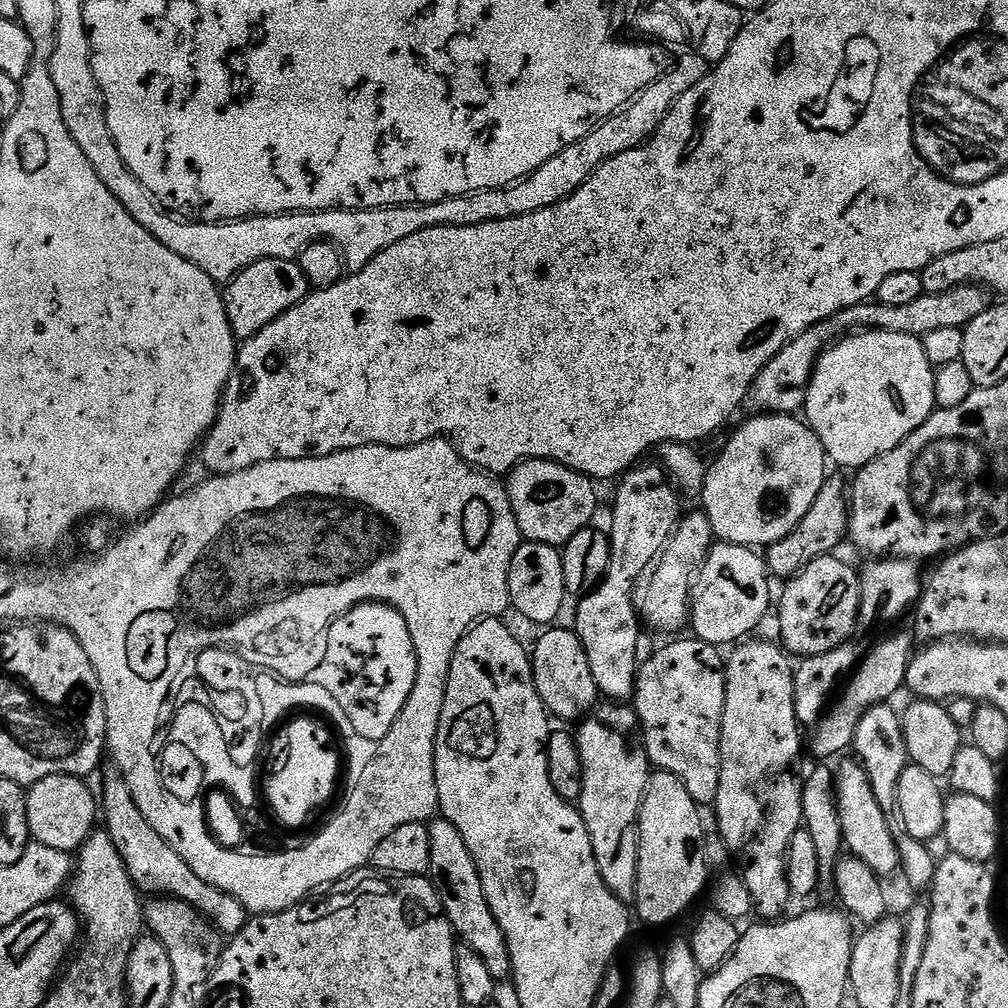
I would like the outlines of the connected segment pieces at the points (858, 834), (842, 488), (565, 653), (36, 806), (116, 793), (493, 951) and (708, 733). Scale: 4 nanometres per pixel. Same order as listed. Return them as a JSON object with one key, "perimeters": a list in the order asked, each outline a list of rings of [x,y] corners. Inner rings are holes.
{"perimeters":[[[[852,758],[841,766],[836,777],[836,805],[838,818],[842,822],[842,838],[844,848],[851,855],[857,856],[874,874],[881,878],[896,876],[900,870],[900,845],[897,833],[892,833],[888,825],[889,813],[884,811],[884,805],[878,802],[874,790],[868,781],[868,771],[862,767],[859,759]]],[[[829,475],[824,481],[822,490],[818,490],[818,498],[814,498],[814,506],[806,510],[802,522],[794,526],[794,530],[786,538],[767,545],[766,563],[769,573],[780,582],[793,580],[810,562],[823,556],[833,555],[843,540],[848,536],[849,505],[846,503],[846,480],[840,476]]],[[[552,626],[536,640],[536,649],[531,649],[534,686],[540,701],[553,717],[560,720],[576,720],[587,717],[597,707],[596,683],[590,674],[590,662],[586,650],[571,627]]],[[[51,776],[27,789],[28,835],[35,843],[72,854],[88,840],[98,824],[98,800],[84,784],[78,776]]],[[[113,774],[104,780],[102,824],[110,842],[114,842],[114,850],[118,850],[137,892],[148,898],[173,896],[176,900],[194,906],[194,910],[198,910],[210,923],[216,925],[217,932],[228,938],[237,936],[248,924],[250,913],[242,906],[242,902],[196,877],[190,866],[174,852],[174,846],[165,842],[162,834],[158,834],[158,830],[154,830],[154,826],[142,818],[142,812],[138,810],[130,788],[119,774]]],[[[436,818],[428,824],[430,834],[430,866],[427,875],[444,907],[448,921],[452,923],[452,931],[459,943],[470,946],[482,962],[486,962],[486,970],[498,982],[511,977],[512,963],[506,946],[506,938],[493,918],[490,906],[486,902],[486,894],[482,890],[482,878],[478,878],[478,870],[474,866],[474,858],[470,858],[470,850],[466,850],[466,842],[462,842],[462,834],[452,823],[443,818]]],[[[695,638],[676,640],[665,648],[660,648],[648,661],[639,665],[636,674],[636,695],[634,716],[644,727],[642,743],[648,752],[648,762],[653,769],[669,772],[686,786],[690,798],[701,806],[716,803],[718,782],[720,781],[720,727],[726,702],[725,657],[720,657],[721,649],[715,644],[707,644]]]]}

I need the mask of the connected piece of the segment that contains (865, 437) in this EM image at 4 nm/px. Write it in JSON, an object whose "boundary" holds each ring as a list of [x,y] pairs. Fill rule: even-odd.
{"boundary":[[[865,330],[849,334],[825,347],[812,372],[802,409],[803,419],[818,434],[825,457],[840,468],[859,470],[879,456],[894,450],[906,437],[914,434],[937,411],[935,376],[937,369],[926,358],[924,341],[919,336]]]}

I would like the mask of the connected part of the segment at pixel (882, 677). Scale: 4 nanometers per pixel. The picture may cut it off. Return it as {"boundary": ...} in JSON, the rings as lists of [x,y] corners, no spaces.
{"boundary":[[[893,631],[891,634],[888,634],[893,634],[893,636],[885,635],[883,638],[880,638],[885,638],[885,640],[878,641],[873,648],[870,648],[870,651],[865,655],[864,659],[861,660],[850,679],[843,685],[838,699],[825,711],[824,715],[821,716],[820,723],[815,725],[813,732],[816,733],[812,736],[812,752],[817,756],[815,758],[817,761],[828,762],[831,761],[831,756],[836,756],[839,752],[846,750],[849,751],[849,749],[852,748],[854,734],[860,725],[860,719],[862,719],[863,716],[867,716],[869,710],[872,708],[887,705],[889,703],[888,699],[890,699],[891,696],[898,695],[900,690],[902,692],[907,682],[907,668],[910,666],[914,655],[914,647],[912,648],[912,644],[914,645],[914,636],[911,631],[895,632],[896,631]]]}

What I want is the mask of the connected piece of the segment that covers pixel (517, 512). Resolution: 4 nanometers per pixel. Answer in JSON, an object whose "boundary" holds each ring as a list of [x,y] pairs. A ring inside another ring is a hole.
{"boundary":[[[524,460],[506,476],[506,487],[521,537],[534,544],[563,546],[596,516],[596,488],[589,477],[552,460]]]}

